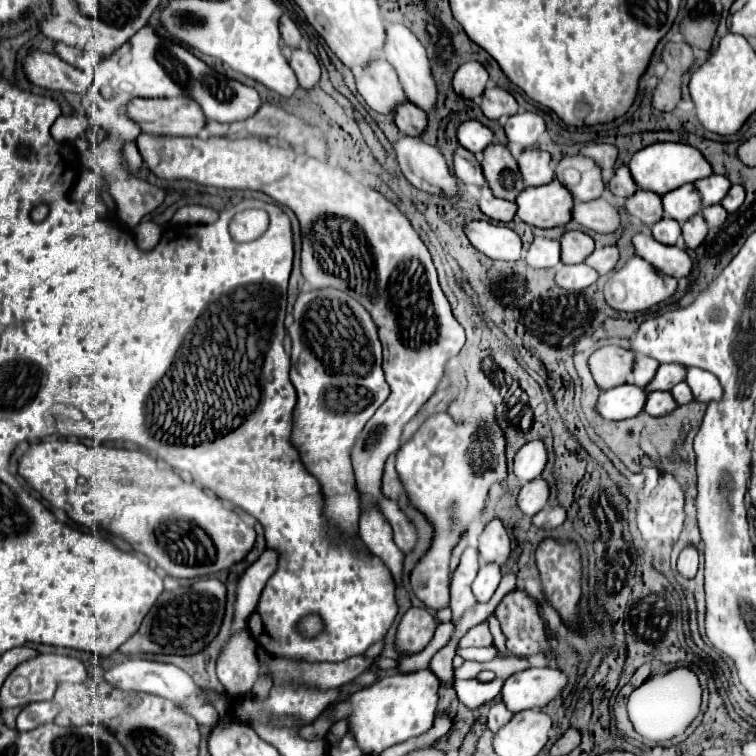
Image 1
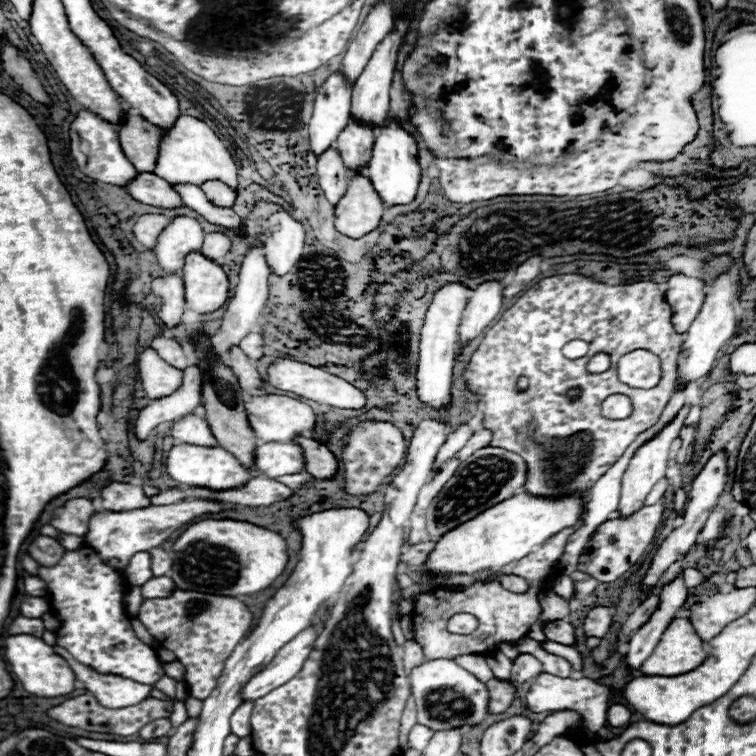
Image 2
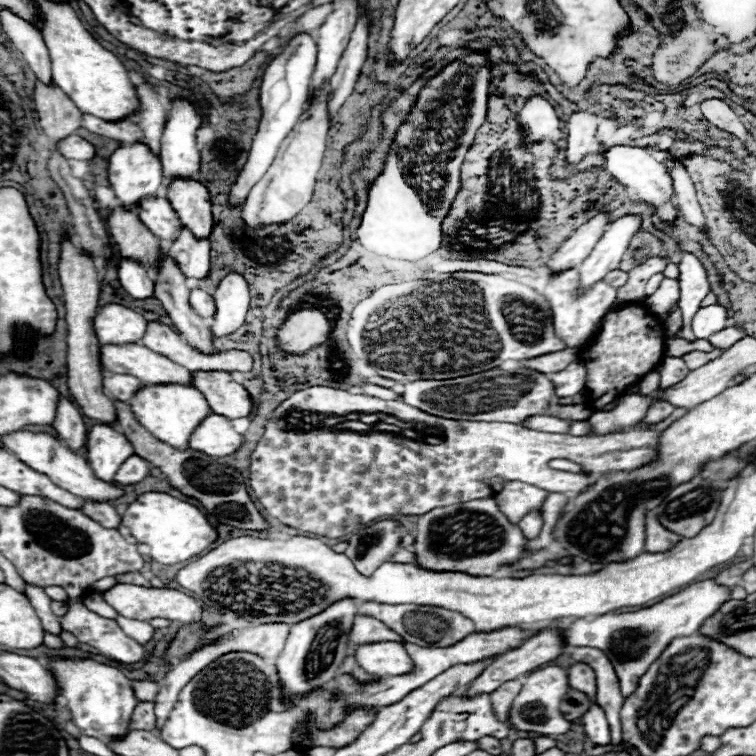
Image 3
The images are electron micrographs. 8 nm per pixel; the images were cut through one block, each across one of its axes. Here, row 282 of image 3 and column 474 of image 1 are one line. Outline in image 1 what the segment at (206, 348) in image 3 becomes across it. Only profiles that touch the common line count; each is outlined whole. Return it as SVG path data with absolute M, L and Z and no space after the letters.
M462 146L454 154L454 174L466 186L484 186L486 184L484 174L482 174L482 168L480 168L476 156L470 150L462 148Z

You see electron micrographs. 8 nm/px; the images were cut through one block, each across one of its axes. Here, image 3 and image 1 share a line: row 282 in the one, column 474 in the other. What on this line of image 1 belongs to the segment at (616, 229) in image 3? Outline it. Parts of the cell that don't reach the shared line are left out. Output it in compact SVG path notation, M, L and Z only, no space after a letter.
M484 564L472 584L474 596L478 598L478 602L488 602L492 598L492 594L496 592L498 584L500 584L502 572L498 564Z

